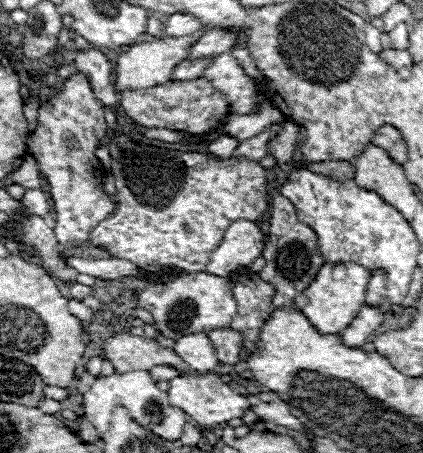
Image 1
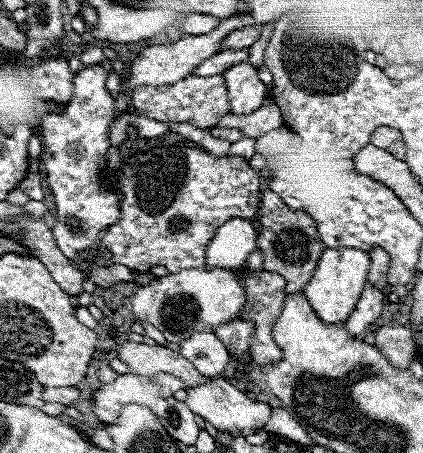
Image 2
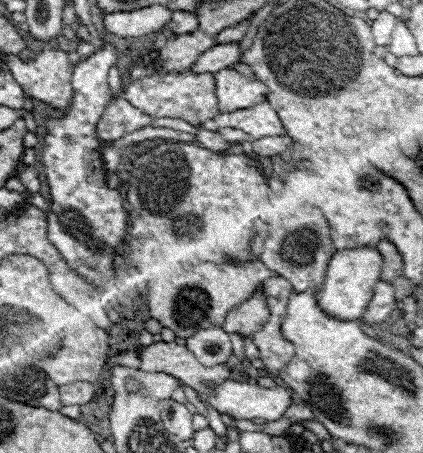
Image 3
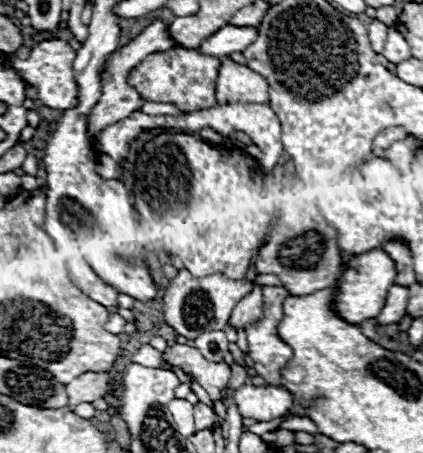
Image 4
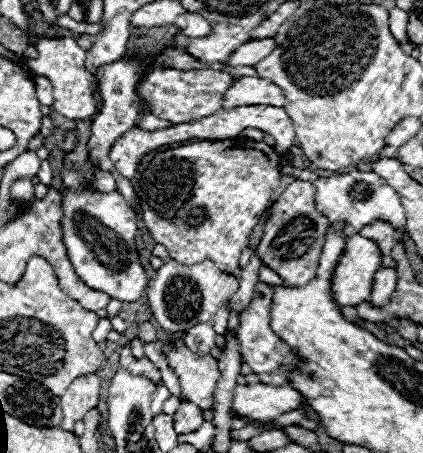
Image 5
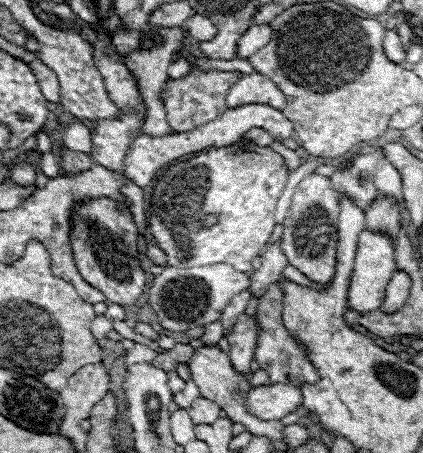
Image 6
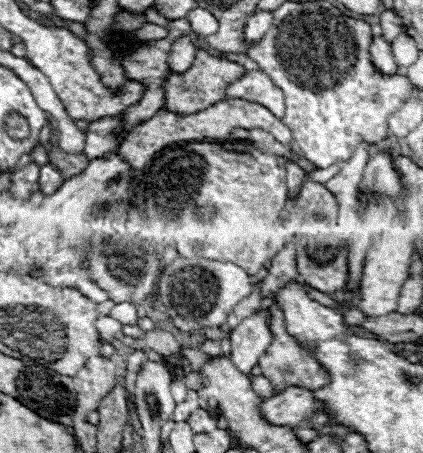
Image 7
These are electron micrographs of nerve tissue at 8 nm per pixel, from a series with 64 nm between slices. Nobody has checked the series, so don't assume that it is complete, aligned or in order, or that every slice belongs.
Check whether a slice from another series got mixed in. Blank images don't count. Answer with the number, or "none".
none

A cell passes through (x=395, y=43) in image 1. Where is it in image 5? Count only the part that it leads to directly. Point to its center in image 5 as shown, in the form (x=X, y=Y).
(x=417, y=33)

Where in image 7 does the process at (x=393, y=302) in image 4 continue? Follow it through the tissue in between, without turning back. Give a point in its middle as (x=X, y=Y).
(x=412, y=294)

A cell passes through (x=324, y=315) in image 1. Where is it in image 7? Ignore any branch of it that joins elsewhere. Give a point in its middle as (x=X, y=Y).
(x=386, y=268)

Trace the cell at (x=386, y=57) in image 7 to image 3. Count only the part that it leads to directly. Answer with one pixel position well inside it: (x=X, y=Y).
(x=382, y=29)

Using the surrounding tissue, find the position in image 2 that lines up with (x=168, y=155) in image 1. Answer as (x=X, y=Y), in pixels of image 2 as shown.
(x=173, y=151)

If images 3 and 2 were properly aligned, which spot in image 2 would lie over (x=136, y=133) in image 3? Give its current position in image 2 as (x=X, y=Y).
(x=143, y=140)

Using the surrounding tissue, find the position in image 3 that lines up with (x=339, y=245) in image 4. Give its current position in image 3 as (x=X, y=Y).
(x=336, y=235)

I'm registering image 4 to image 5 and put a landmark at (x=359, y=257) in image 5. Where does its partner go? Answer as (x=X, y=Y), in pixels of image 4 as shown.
(x=380, y=268)

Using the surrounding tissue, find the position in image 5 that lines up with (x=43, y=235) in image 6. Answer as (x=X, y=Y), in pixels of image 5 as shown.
(x=46, y=251)

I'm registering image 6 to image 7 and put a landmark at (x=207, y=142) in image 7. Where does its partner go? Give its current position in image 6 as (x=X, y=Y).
(x=214, y=150)

